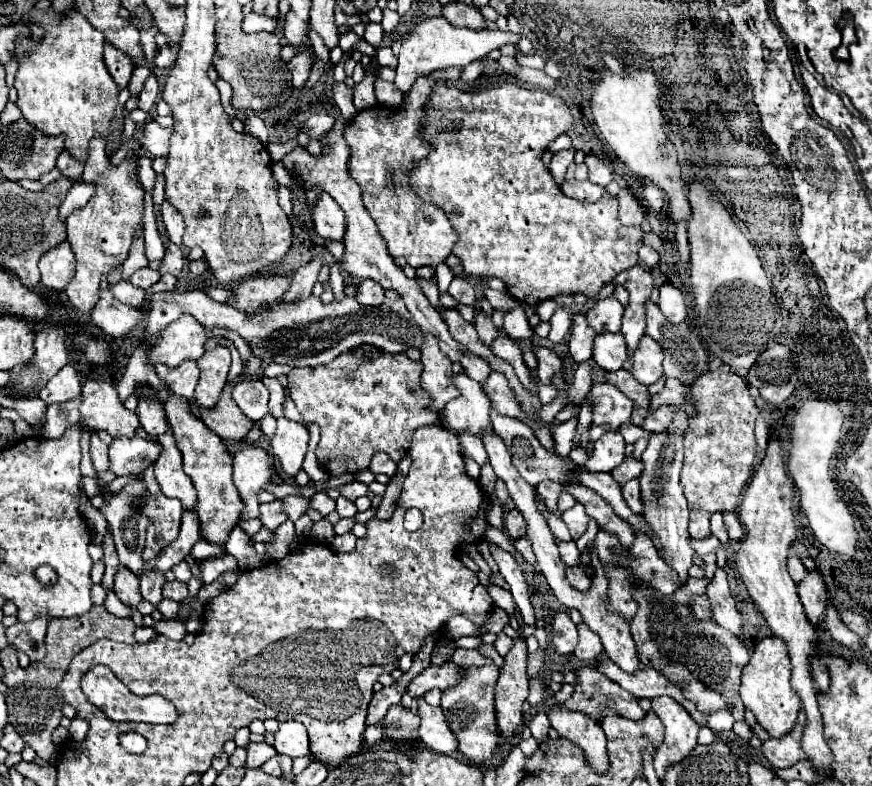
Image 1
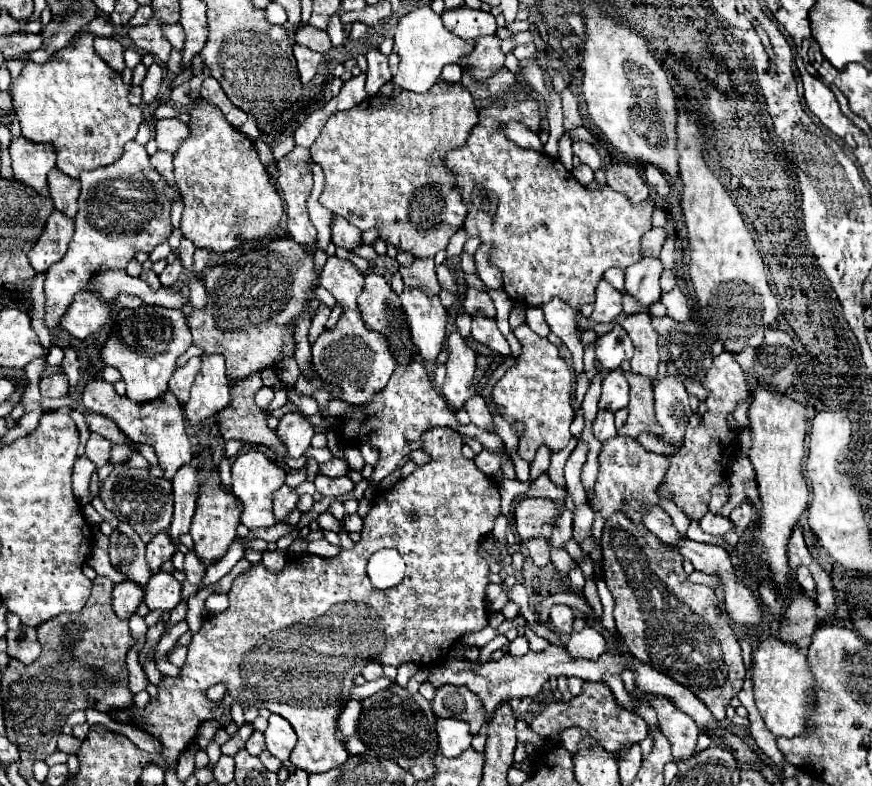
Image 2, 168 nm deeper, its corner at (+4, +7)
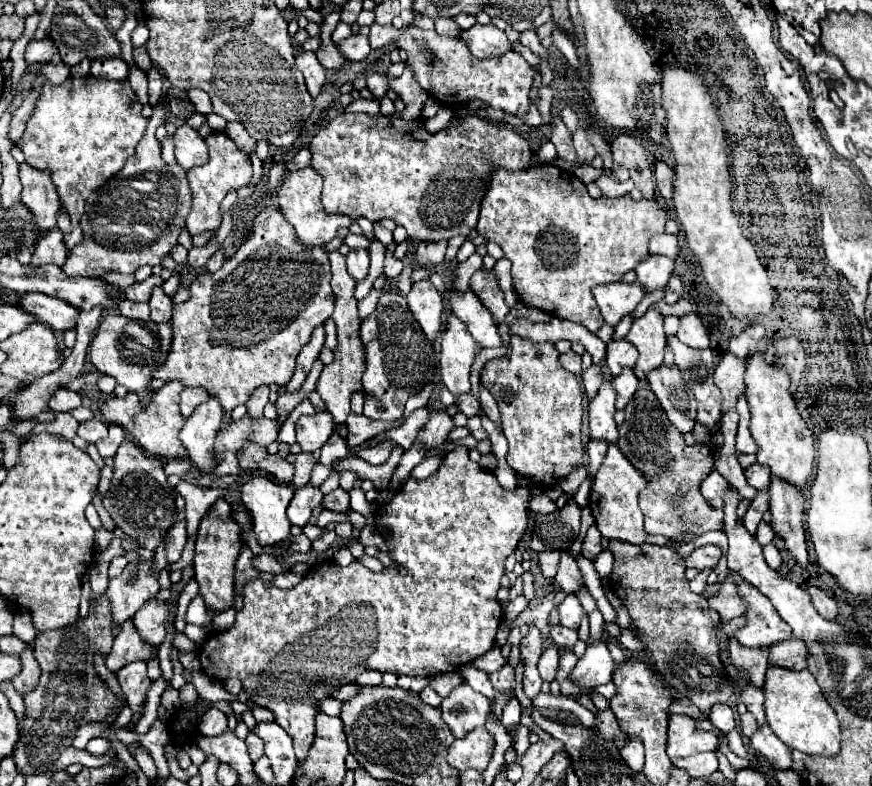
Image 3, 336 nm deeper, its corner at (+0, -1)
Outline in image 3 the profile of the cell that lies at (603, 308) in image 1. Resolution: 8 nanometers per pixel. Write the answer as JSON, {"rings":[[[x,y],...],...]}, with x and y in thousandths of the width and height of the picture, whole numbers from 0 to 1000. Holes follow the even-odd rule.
{"rings":[[[704,359],[704,361],[681,366],[681,379],[690,394],[695,412],[700,415],[706,415],[713,402],[727,397],[727,392],[739,379],[739,374],[741,369],[736,369],[732,359],[725,359],[725,361]]]}

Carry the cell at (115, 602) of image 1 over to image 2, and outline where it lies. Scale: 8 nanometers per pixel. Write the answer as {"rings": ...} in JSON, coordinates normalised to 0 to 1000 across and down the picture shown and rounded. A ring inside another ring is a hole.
{"rings":[[[156,779],[149,784],[149,802],[151,802],[151,809],[154,809],[156,814],[161,814],[161,812],[167,807],[167,802],[170,802],[165,786],[158,784]]]}

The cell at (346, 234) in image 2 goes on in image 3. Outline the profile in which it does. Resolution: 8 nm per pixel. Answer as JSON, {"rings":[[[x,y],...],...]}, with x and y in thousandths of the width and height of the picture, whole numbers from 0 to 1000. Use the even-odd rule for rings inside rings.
{"rings":[[[401,318],[401,323],[397,326],[397,338],[401,351],[408,359],[415,359],[422,351],[422,338],[424,338],[422,318]]]}

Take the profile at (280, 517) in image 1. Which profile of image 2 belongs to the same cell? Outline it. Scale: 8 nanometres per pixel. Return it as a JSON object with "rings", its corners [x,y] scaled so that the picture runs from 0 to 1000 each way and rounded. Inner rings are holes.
{"rings":[[[330,618],[319,621],[314,626],[314,639],[312,639],[314,659],[319,659],[319,664],[321,664],[328,654],[333,654],[339,646],[339,636],[342,636],[342,631]]]}

